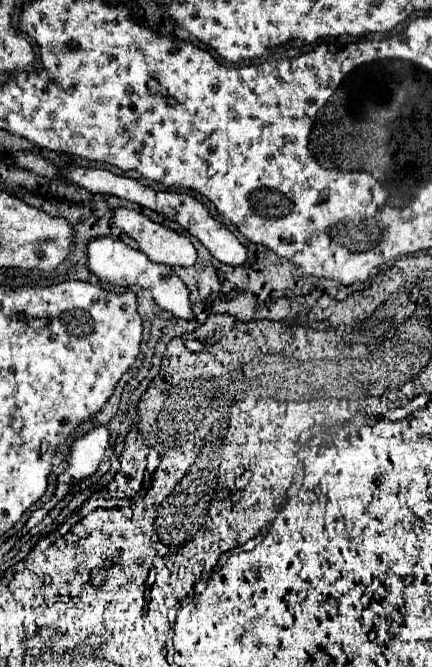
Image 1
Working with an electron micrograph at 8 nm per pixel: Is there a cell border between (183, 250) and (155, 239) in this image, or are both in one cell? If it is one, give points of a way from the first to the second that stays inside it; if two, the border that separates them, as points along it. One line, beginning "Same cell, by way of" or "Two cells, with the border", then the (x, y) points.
Same cell, by way of (168, 247)

